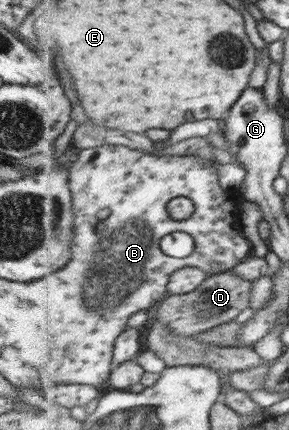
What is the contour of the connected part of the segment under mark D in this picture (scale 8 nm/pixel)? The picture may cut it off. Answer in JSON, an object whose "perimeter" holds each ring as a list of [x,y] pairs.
{"perimeter":[[[226,271],[211,277],[194,292],[184,295],[170,295],[162,302],[157,320],[168,328],[173,328],[182,336],[197,336],[232,322],[238,314],[252,307],[252,289],[254,281],[244,280],[237,272]]]}

